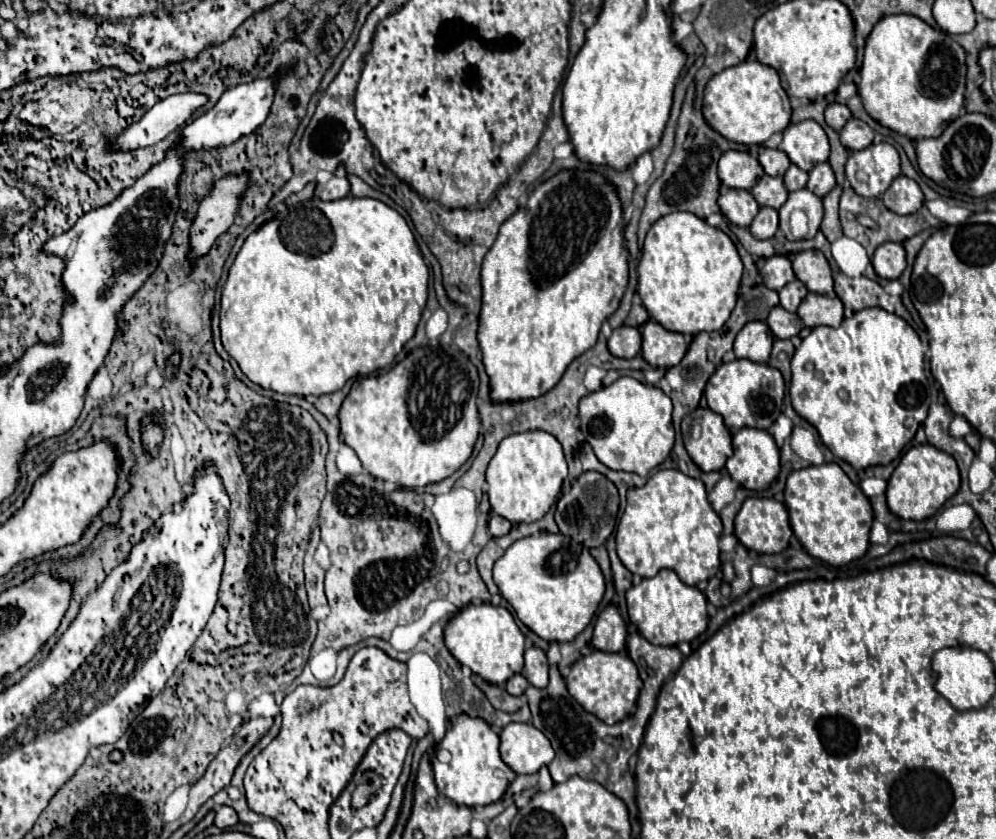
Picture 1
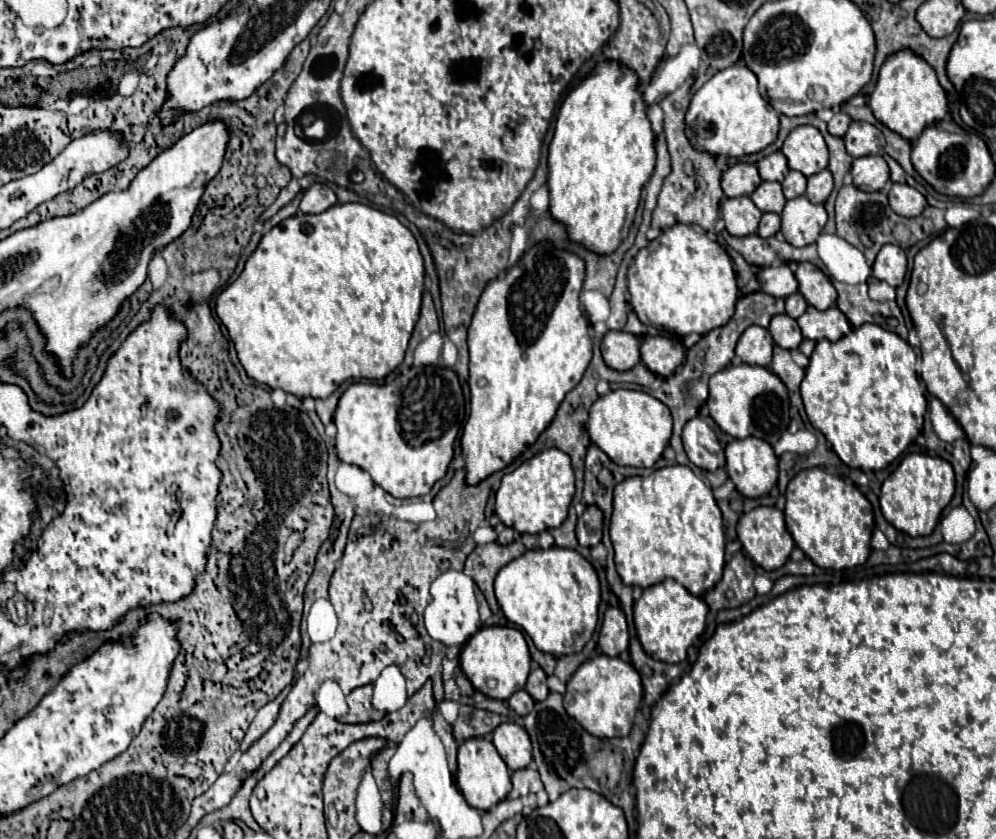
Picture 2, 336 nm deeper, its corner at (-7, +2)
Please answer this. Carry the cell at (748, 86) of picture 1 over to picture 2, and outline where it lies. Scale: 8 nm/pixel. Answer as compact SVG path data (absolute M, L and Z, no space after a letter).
M744 63L718 71L694 93L684 117L684 125L692 147L714 157L742 157L758 153L772 145L778 137L778 113L768 101L762 99L758 79Z

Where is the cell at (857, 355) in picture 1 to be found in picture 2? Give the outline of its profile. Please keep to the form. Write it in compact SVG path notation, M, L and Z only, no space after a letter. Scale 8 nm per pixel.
M866 323L836 343L818 341L800 393L812 427L824 433L848 467L864 473L888 467L922 431L926 397L916 375L916 355L902 337L880 325Z

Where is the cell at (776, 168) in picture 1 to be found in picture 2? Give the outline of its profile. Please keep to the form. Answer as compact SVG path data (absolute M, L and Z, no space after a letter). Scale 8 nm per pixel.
M780 151L764 157L762 161L756 163L756 167L758 167L760 177L762 177L764 181L778 181L778 183L780 183L780 181L786 177L786 173L790 171L790 169L788 169L788 161L786 161L786 157L784 157Z

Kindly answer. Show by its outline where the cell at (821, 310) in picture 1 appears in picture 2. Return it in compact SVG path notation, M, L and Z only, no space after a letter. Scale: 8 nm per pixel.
M808 307L808 311L798 319L798 325L802 329L802 335L812 341L838 341L852 331L846 315L838 307L830 307L828 311Z

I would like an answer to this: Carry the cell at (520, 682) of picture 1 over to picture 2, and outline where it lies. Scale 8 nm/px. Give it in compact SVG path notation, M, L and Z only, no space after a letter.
M516 691L516 693L508 699L508 707L510 707L518 717L524 717L524 715L528 715L528 711L532 711L534 699L532 699L526 691Z

